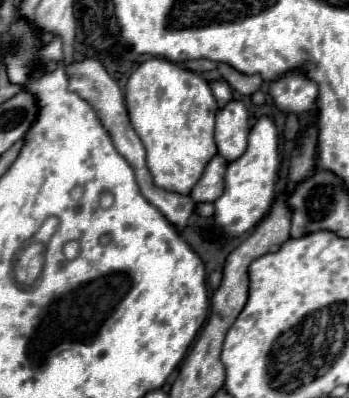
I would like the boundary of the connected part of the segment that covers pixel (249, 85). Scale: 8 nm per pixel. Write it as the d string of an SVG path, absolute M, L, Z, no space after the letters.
M225 63L219 65L219 73L231 85L231 89L237 91L239 95L253 95L263 83L263 79L259 75L243 75Z

